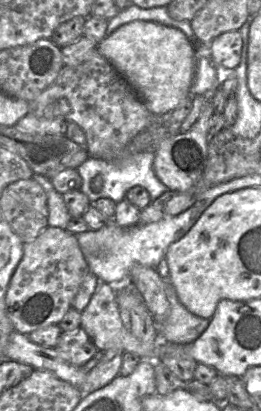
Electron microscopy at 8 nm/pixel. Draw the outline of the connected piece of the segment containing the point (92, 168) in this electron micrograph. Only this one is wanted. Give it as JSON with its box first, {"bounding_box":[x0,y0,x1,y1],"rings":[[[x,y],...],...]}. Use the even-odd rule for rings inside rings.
{"bounding_box":[77,152,168,204],"rings":[[[154,152],[130,153],[120,161],[109,162],[104,159],[90,156],[77,168],[77,172],[82,178],[80,191],[88,197],[91,203],[101,198],[108,198],[117,204],[125,198],[129,189],[140,186],[148,191],[151,200],[154,201],[168,190],[154,173],[154,157]],[[96,176],[102,176],[104,179],[103,188],[99,192],[93,192],[91,189],[91,181]]]}

